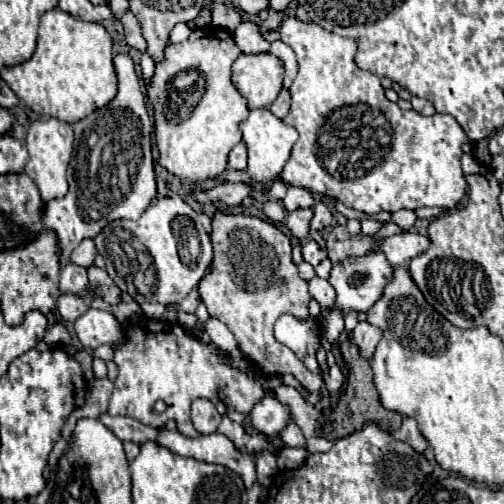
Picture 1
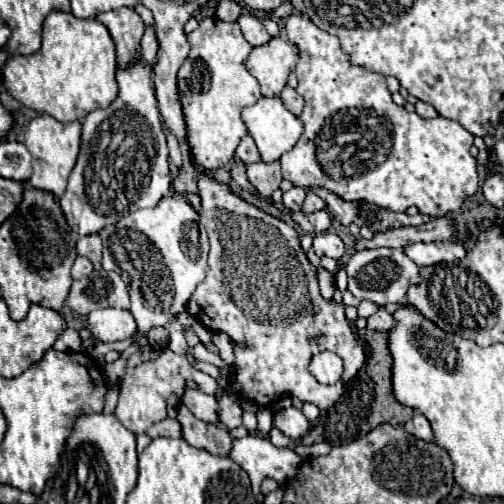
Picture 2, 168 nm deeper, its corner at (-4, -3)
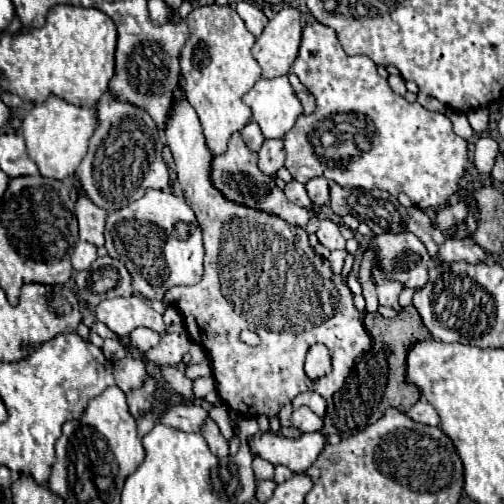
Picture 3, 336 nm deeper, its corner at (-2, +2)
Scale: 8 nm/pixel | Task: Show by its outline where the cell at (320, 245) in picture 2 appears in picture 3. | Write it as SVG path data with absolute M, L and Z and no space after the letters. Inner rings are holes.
M323 219L321 221L321 225L317 229L317 237L319 237L319 243L323 243L331 251L345 249L345 239L339 233L339 227L331 219Z

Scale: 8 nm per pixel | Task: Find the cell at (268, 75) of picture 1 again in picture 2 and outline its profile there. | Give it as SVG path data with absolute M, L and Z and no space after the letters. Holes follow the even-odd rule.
M271 38L267 44L251 50L245 66L257 78L265 98L279 96L287 84L289 72L295 68L297 52L283 38Z

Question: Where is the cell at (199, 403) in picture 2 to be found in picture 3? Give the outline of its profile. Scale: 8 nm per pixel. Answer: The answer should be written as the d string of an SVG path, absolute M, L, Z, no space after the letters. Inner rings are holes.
M159 365L159 369L161 369L161 375L163 375L163 379L165 379L165 383L175 391L175 393L179 393L179 395L183 395L185 399L193 399L193 389L191 389L191 385L193 385L193 381L189 381L181 371L177 371L175 367L169 367L169 365Z

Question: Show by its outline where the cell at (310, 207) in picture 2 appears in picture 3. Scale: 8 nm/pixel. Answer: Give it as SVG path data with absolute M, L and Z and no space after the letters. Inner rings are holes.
M315 177L315 179L307 181L305 187L307 187L307 193L313 203L317 203L317 205L329 203L329 181L325 177Z

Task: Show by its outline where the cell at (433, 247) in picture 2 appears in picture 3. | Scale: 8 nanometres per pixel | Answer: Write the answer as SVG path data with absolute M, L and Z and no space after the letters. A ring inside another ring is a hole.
M447 239L439 247L439 259L445 263L465 261L465 263L475 265L475 263L489 261L489 253L471 239Z

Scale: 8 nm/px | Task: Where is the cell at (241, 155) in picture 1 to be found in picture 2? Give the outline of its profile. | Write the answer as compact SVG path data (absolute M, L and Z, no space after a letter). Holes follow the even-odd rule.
M245 136L241 140L241 144L237 146L237 152L235 152L235 158L241 158L241 162L245 162L245 164L253 164L253 162L261 160L261 156L257 152L257 146L255 146L251 136Z

